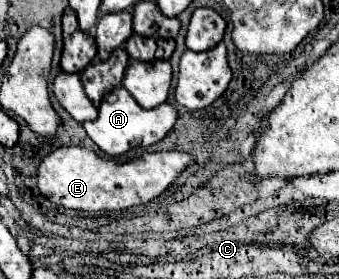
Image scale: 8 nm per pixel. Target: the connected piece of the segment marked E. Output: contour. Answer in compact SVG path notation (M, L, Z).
M60 147L46 155L38 167L38 189L56 205L74 211L114 211L142 205L158 197L192 161L188 153L160 151L146 153L128 163L98 157L90 147Z

